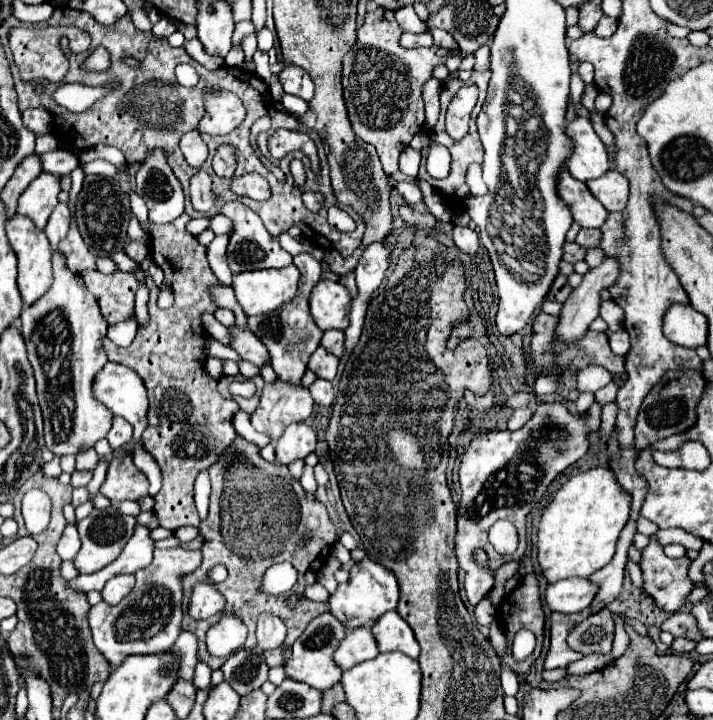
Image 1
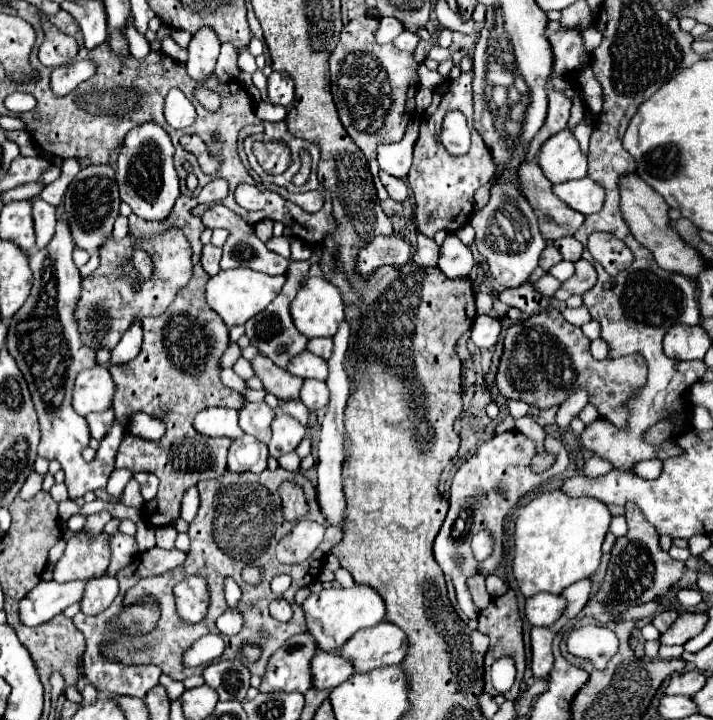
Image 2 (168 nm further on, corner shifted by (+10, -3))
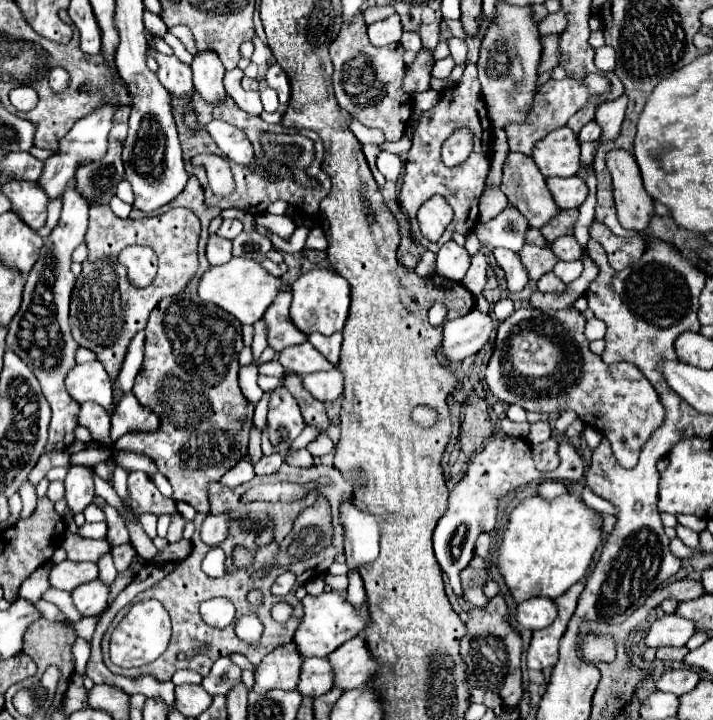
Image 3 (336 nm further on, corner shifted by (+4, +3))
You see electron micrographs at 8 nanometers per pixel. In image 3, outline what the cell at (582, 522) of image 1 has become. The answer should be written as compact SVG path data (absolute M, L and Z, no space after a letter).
M564 493L552 501L528 497L508 515L502 543L496 555L498 575L504 579L514 603L532 597L556 599L572 583L586 575L596 547L600 545L600 519L582 499Z

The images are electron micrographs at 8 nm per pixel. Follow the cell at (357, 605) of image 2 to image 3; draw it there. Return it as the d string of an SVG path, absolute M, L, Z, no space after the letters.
M322 593L322 595L306 595L302 599L304 605L304 617L294 633L294 643L302 659L306 657L328 657L334 649L338 649L344 641L362 635L364 625L368 621L368 609L362 605L360 609L354 609L346 599L342 599L338 593Z

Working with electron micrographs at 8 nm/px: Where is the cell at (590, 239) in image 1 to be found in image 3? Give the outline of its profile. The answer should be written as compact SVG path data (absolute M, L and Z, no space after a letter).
M564 235L564 237L556 239L556 241L550 245L550 249L552 249L552 253L554 253L560 261L576 261L576 259L582 257L582 255L580 255L580 245L578 245L576 239L570 237L570 235Z

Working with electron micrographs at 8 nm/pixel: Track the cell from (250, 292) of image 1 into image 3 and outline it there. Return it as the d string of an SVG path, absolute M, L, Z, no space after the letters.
M232 257L226 265L210 267L200 277L198 295L204 301L214 303L214 305L222 307L224 311L228 311L230 315L234 315L242 325L252 325L252 323L256 323L256 321L260 321L264 317L266 309L270 307L270 303L278 295L280 285L282 285L280 279L268 275L256 261Z

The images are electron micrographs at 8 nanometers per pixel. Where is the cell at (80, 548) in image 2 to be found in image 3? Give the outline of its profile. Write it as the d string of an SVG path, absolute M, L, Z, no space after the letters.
M70 559L58 563L50 571L50 587L72 591L82 583L94 581L98 577L98 565L96 563L74 563Z

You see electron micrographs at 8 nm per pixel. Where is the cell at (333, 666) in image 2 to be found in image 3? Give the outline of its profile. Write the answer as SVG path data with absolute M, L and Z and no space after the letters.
M304 659L296 691L304 697L320 697L330 691L332 667L328 659Z

